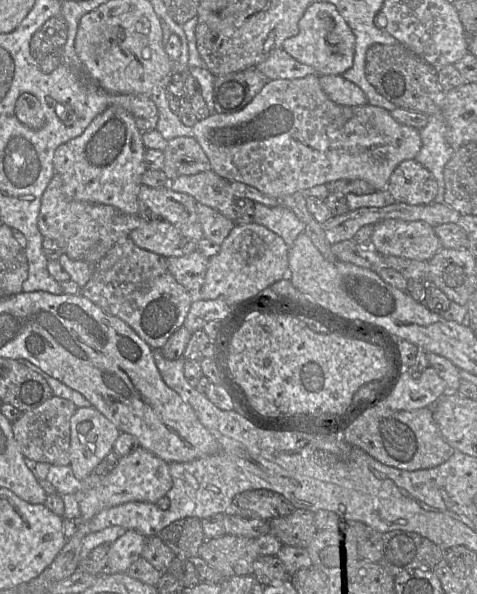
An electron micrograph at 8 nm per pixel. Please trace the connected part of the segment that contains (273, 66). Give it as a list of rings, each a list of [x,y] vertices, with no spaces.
[[[278,49],[256,68],[264,74],[268,80],[298,79],[311,74],[316,70],[306,64],[298,62],[282,49]]]

